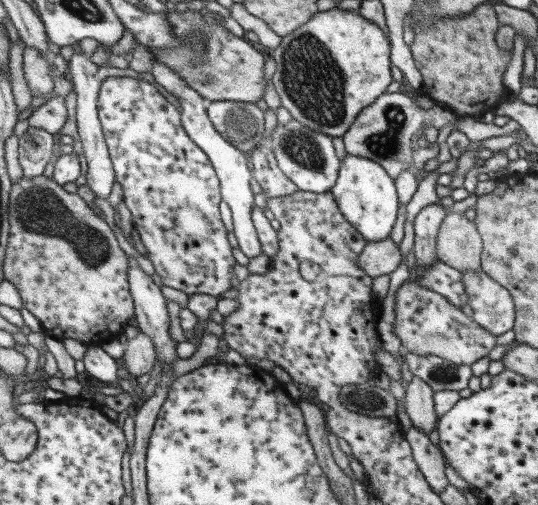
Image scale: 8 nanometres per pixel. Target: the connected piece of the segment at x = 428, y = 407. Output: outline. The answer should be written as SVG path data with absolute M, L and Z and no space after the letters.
M413 376L410 382L405 383L405 395L403 395L403 412L411 420L413 427L423 430L428 434L433 430L433 424L437 419L433 409L432 394L434 391L429 388L421 378Z

